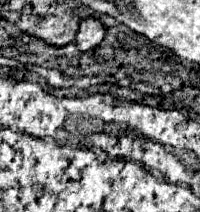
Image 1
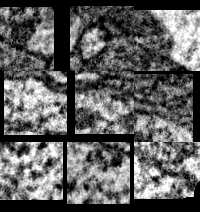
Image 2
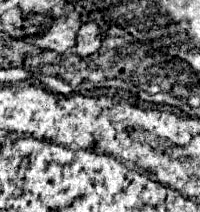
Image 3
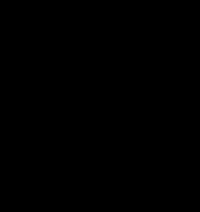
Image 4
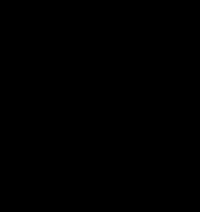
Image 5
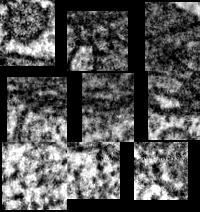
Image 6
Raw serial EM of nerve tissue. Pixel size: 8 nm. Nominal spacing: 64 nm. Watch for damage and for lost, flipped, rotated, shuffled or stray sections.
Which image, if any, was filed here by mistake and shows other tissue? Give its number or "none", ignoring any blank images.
none

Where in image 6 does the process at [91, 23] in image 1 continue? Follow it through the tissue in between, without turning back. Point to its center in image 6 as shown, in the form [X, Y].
[82, 65]

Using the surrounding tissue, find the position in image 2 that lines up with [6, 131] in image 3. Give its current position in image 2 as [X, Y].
[9, 125]

